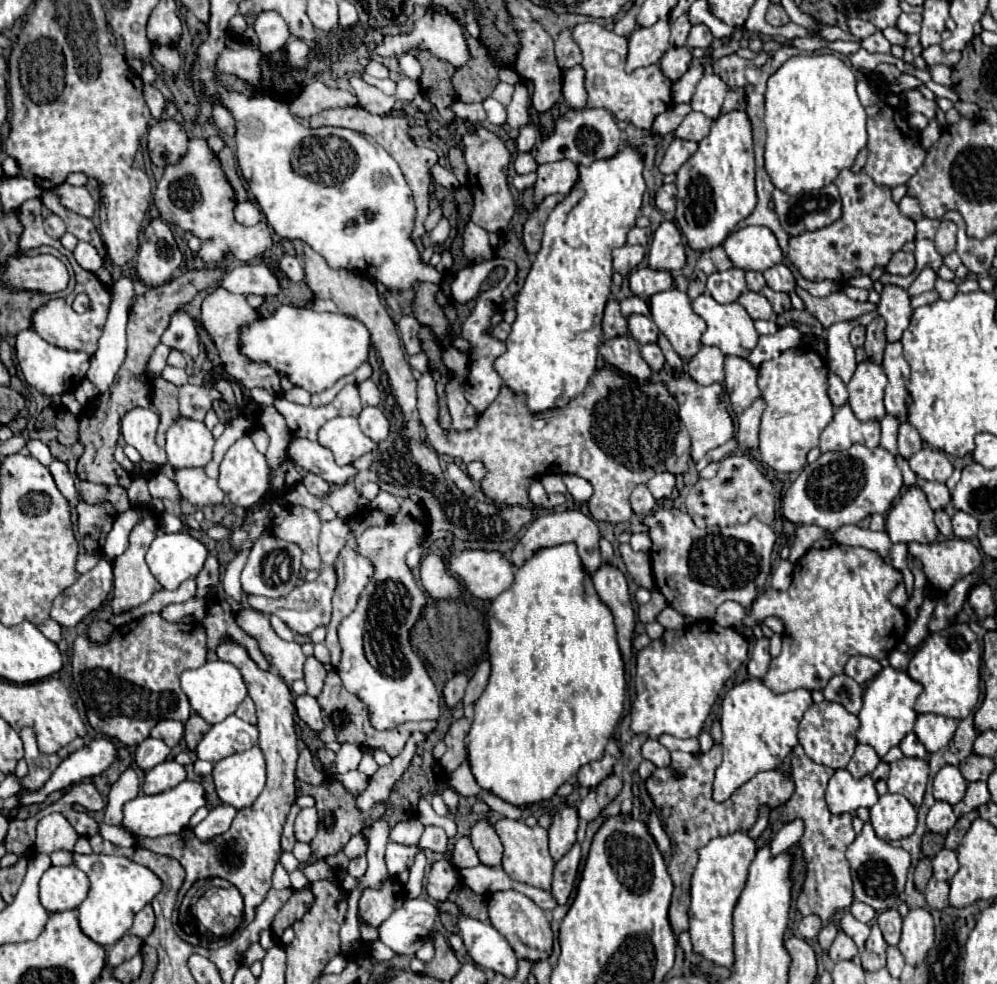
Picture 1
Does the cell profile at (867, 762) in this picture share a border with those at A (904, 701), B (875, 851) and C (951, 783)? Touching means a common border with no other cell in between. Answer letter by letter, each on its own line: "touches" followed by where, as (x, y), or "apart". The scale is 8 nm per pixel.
A: touches (872, 748)
B: apart
C: apart

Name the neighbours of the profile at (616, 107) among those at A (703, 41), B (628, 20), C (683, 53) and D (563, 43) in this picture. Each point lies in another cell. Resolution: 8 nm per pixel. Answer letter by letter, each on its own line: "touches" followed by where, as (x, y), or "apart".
A: apart
B: touches (619, 34)
C: touches (664, 73)
D: touches (577, 45)

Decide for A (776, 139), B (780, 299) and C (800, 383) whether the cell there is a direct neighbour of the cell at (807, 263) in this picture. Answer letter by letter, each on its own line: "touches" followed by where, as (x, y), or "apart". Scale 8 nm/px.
A: touches (839, 172)
B: apart
C: apart

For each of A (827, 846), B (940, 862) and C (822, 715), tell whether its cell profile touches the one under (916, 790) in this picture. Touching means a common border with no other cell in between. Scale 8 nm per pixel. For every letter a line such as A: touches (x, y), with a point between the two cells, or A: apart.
A: apart
B: apart
C: apart

